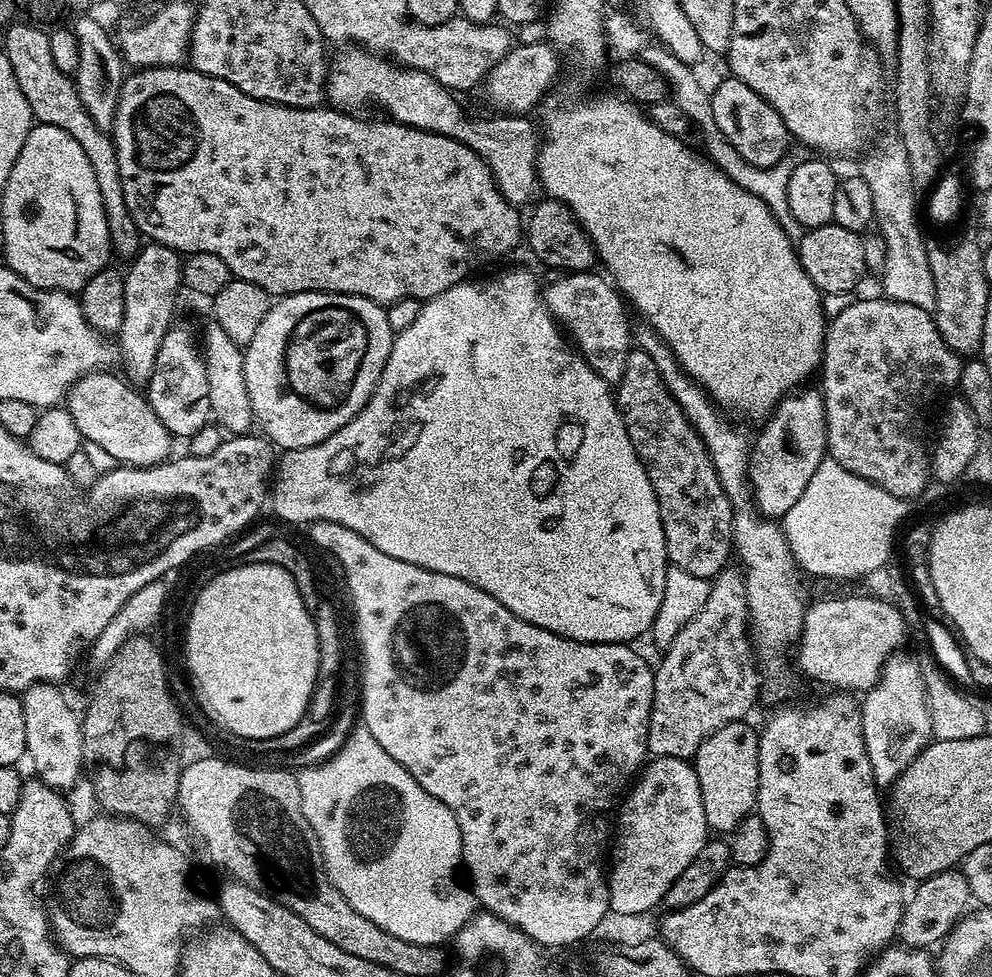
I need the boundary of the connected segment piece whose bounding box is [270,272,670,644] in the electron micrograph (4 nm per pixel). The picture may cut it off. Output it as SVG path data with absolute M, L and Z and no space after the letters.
M504 272L489 280L476 279L450 286L450 290L421 303L418 318L406 330L395 333L390 358L370 402L342 430L318 442L318 446L290 450L281 455L281 460L279 457L270 484L270 508L272 504L273 514L288 524L311 526L316 520L338 522L362 534L382 554L438 574L450 574L450 578L462 578L462 582L478 586L490 598L498 598L510 614L562 638L587 644L636 642L632 640L651 629L658 606L662 606L662 590L666 590L670 565L658 498L634 450L634 442L626 434L613 389L566 339L561 325L544 304L542 284L530 273Z

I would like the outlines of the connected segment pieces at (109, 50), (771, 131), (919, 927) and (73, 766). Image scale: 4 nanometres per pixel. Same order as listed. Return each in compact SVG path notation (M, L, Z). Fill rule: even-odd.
M80 14L76 21L70 24L72 33L78 38L78 70L74 77L78 96L82 98L82 106L86 106L86 114L94 118L99 128L111 129L116 117L116 107L120 91L124 85L126 65L121 57L115 39L108 37L108 32L96 20Z
M727 78L715 89L711 89L712 124L728 139L728 144L741 156L749 168L772 168L781 163L788 152L790 137L783 118L762 98L762 94L754 94L746 82L735 78Z
M956 868L934 874L930 878L919 881L916 888L904 901L904 913L898 933L901 945L909 948L931 949L931 944L939 945L948 932L969 911L973 899L970 886L967 885L963 873Z
M35 684L21 693L20 697L23 702L23 714L25 715L26 756L34 766L35 777L56 791L68 792L81 779L84 770L82 722L60 690L55 684Z

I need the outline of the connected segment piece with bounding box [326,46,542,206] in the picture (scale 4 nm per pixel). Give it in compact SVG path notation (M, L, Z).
M348 46L331 61L328 69L326 100L337 110L360 110L363 104L381 108L398 124L421 128L424 132L437 132L460 140L477 152L486 162L498 190L506 202L531 205L541 191L540 176L536 172L536 159L542 143L541 133L524 114L491 114L467 116L449 89L422 70L405 68L388 58L381 58L356 46Z

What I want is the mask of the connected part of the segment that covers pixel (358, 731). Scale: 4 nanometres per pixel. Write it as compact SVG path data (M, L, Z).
M357 726L341 742L340 749L329 760L324 760L321 764L312 762L308 766L310 771L296 780L298 794L302 794L302 814L306 814L306 822L310 822L310 826L318 838L320 849L324 855L324 868L328 872L328 879L342 894L342 898L346 898L346 902L350 902L350 906L354 910L358 910L358 914L362 914L362 918L370 918L370 922L374 922L374 926L386 930L386 934L394 934L394 938L406 938L406 942L415 944L443 945L444 940L451 941L456 932L462 930L462 926L467 920L471 916L475 916L478 911L475 896L465 887L462 880L462 885L460 885L460 880L456 877L462 872L462 838L458 830L458 822L451 810L442 802L438 802L438 798L426 794L426 790L422 790L422 786L418 786L418 782L414 782L414 778L410 778L408 771L402 766L398 766L398 762L394 762L394 758L390 758L390 754L386 754L386 750L382 750L381 744L374 739L374 734L370 734L370 730L363 726Z

